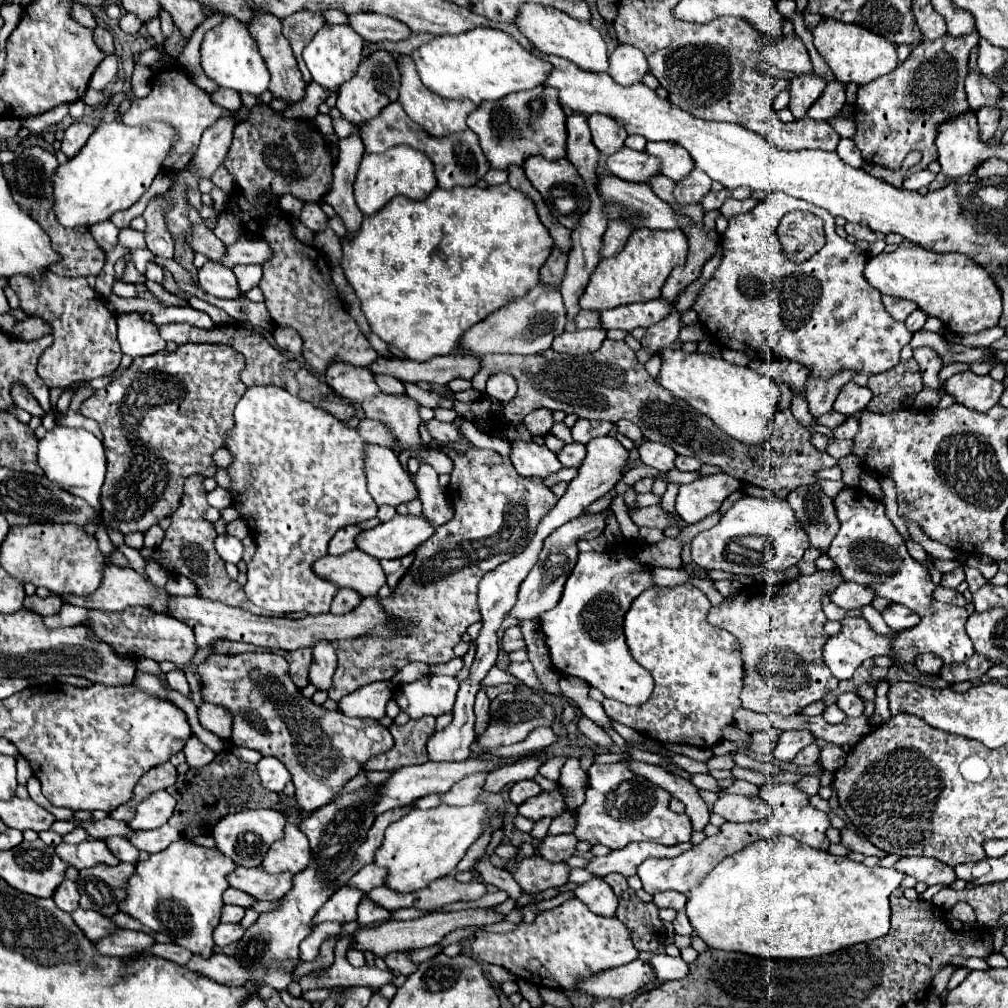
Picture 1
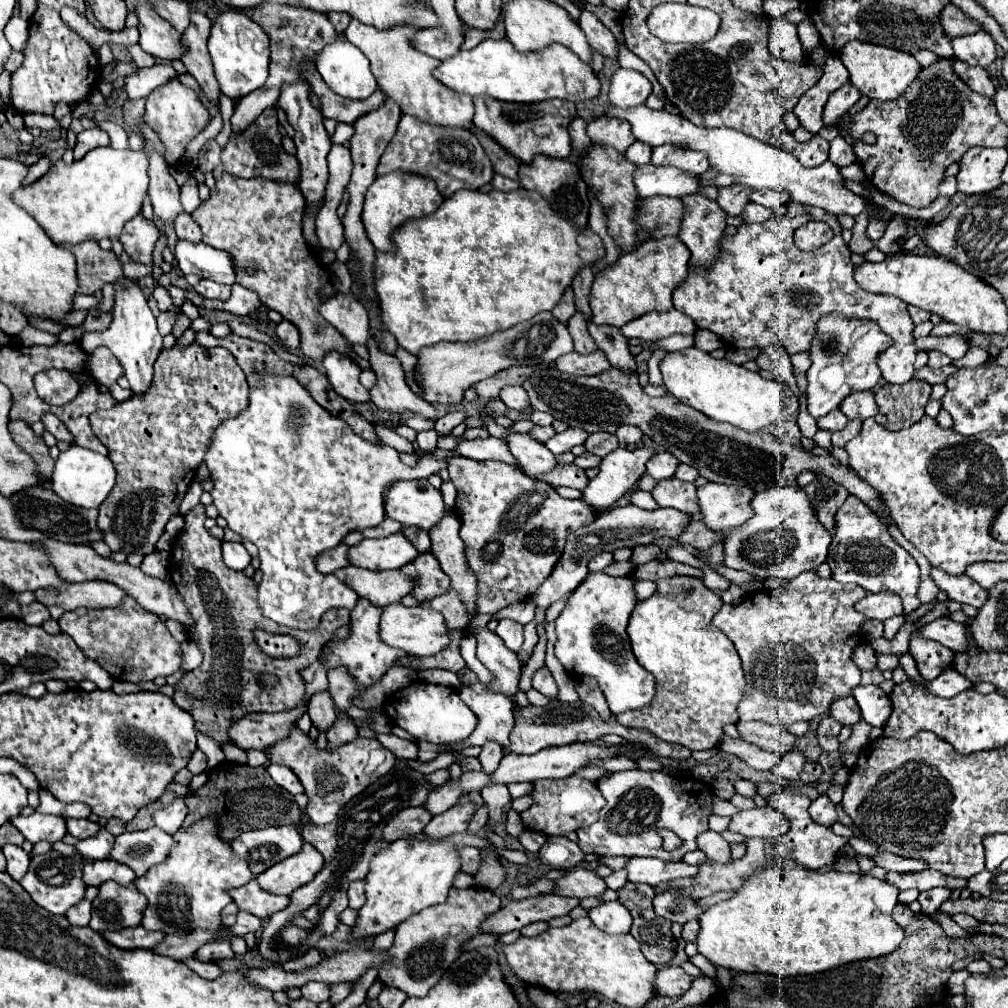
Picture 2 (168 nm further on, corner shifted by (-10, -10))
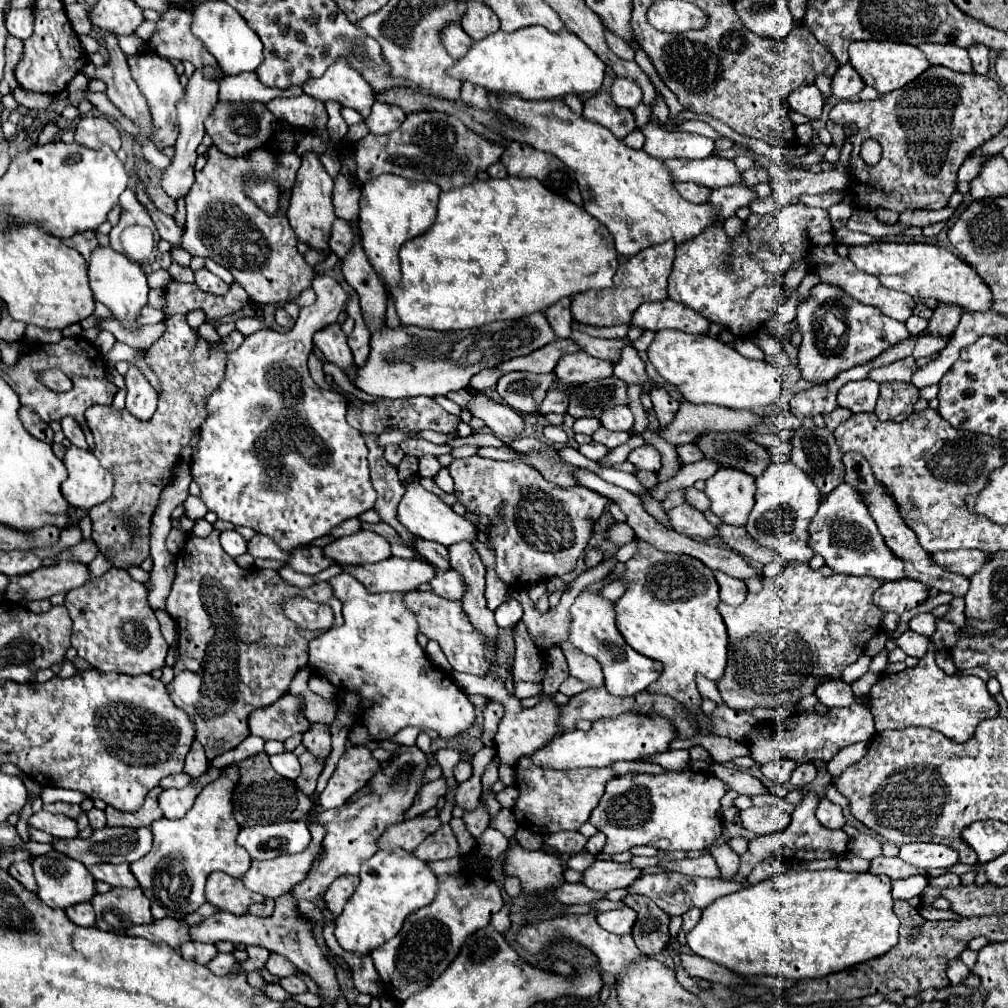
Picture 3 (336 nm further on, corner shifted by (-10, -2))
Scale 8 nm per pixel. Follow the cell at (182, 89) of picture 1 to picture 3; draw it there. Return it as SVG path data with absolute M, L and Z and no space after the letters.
M144 52L138 56L128 56L128 66L132 70L132 78L140 86L140 92L144 94L152 118L152 142L158 150L168 148L176 142L178 126L176 126L176 102L184 98L184 86L178 80L178 74L174 72L174 66L170 60L160 58L156 52Z

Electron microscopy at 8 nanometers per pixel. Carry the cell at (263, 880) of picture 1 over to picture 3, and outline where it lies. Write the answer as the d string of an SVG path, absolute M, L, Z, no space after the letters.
M212 872L206 882L206 900L222 912L242 916L252 902L262 902L264 896L244 888L240 878L232 878L224 872Z

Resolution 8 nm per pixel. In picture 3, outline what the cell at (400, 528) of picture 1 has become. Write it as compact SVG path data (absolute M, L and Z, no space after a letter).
M368 530L336 538L322 550L326 558L332 558L338 564L352 564L352 566L390 558L390 544L386 542L386 538Z

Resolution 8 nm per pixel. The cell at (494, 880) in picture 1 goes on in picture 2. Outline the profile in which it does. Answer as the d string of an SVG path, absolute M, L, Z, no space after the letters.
M466 846L466 850L462 852L462 872L474 876L482 866L482 856L480 856L480 850L478 848L472 848L472 846Z

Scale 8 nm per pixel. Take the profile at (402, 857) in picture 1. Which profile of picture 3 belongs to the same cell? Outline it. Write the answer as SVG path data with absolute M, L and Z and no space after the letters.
M388 850L376 852L364 862L360 870L360 886L346 902L342 914L334 920L334 936L338 944L356 956L368 956L374 948L396 936L402 922L414 910L430 904L436 894L436 874L424 860L414 858L412 852Z

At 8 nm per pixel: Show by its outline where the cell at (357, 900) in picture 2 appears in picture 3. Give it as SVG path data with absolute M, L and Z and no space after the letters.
M340 876L340 878L336 878L336 882L332 882L332 886L326 890L324 900L326 900L326 906L328 906L328 910L332 912L334 918L342 912L344 904L346 904L348 898L354 894L358 882L360 882L358 876Z

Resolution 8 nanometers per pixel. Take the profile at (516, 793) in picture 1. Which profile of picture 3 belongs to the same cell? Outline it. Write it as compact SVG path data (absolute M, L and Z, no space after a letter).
M506 786L502 792L496 794L496 800L500 802L502 808L512 808L514 802L516 802L516 798L518 798L518 790L514 786Z

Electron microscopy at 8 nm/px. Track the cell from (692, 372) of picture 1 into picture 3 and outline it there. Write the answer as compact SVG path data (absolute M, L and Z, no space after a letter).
M660 330L656 332L652 344L648 346L648 358L658 370L658 374L670 382L672 386L678 388L678 392L684 396L684 400L694 402L694 404L718 404L726 408L736 408L736 410L757 411L766 406L777 404L781 396L783 378L778 368L764 360L748 360L728 344L712 338L712 336L694 336L686 334L680 330Z

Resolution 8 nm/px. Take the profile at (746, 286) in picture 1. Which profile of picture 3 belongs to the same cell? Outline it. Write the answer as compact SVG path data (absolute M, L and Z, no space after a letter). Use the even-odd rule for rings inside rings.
M804 204L784 206L768 216L752 214L742 234L734 240L726 236L724 228L712 226L696 240L684 242L676 248L674 268L668 278L668 298L700 312L710 322L728 326L738 336L746 336L774 316L780 302L778 294L782 290L784 272L788 272L798 258L804 258L808 266L818 270L820 280L842 286L856 296L856 300L880 308L882 314L894 320L906 322L916 306L912 296L880 286L878 278L858 270L848 258L840 258L836 254L836 238L828 212ZM726 256L730 256L730 268L724 266Z

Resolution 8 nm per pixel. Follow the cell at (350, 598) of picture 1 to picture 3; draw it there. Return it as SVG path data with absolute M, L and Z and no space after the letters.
M284 694L272 706L260 708L250 714L250 734L260 736L264 740L280 740L284 742L292 734L304 734L312 728L312 724L304 718L300 710L300 700L292 694Z

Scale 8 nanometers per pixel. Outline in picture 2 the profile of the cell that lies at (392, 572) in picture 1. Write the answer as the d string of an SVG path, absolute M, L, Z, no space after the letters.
M430 552L420 554L414 562L402 566L400 570L404 570L404 574L412 578L414 582L412 596L418 602L434 598L450 588L450 578L442 572L440 562Z

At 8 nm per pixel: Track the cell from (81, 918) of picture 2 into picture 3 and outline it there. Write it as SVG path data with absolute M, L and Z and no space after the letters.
M82 902L82 904L70 906L70 908L66 908L66 914L68 914L68 918L70 918L74 924L78 924L78 926L84 926L84 928L96 926L96 924L94 924L94 908L92 908L90 902Z

